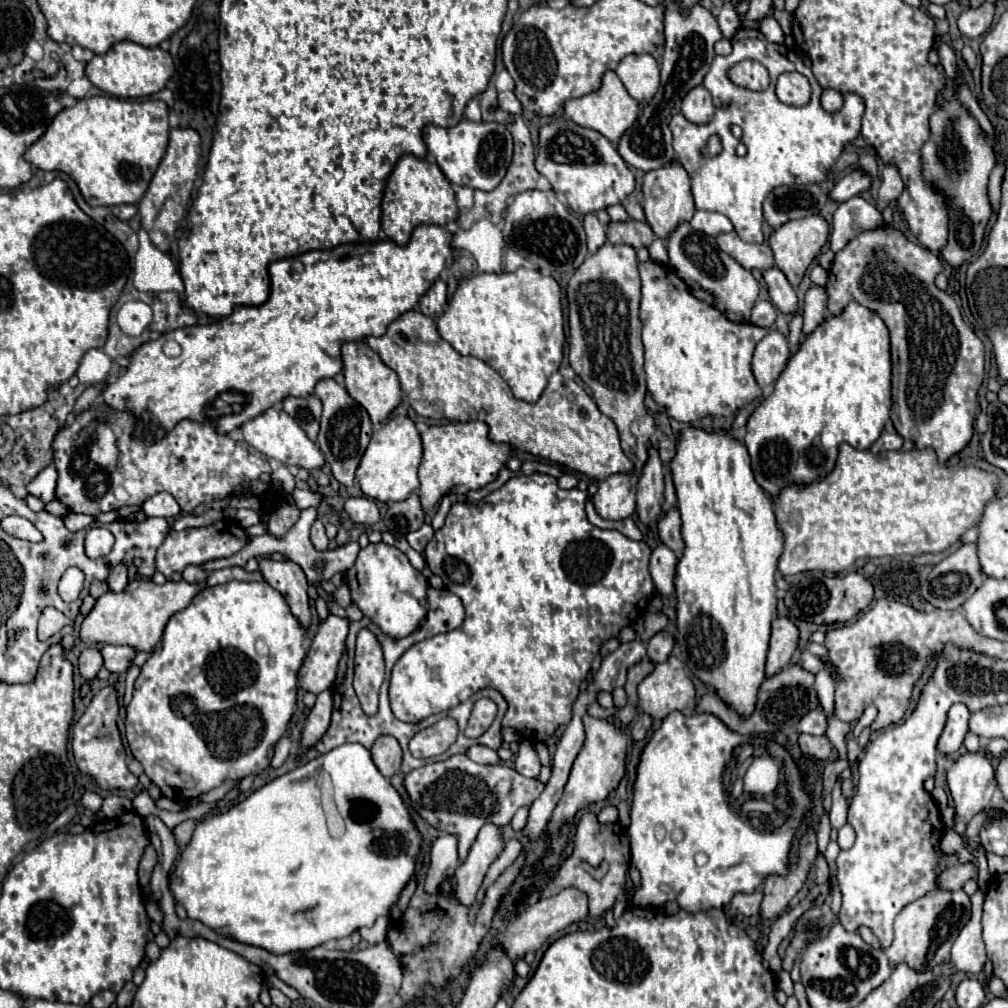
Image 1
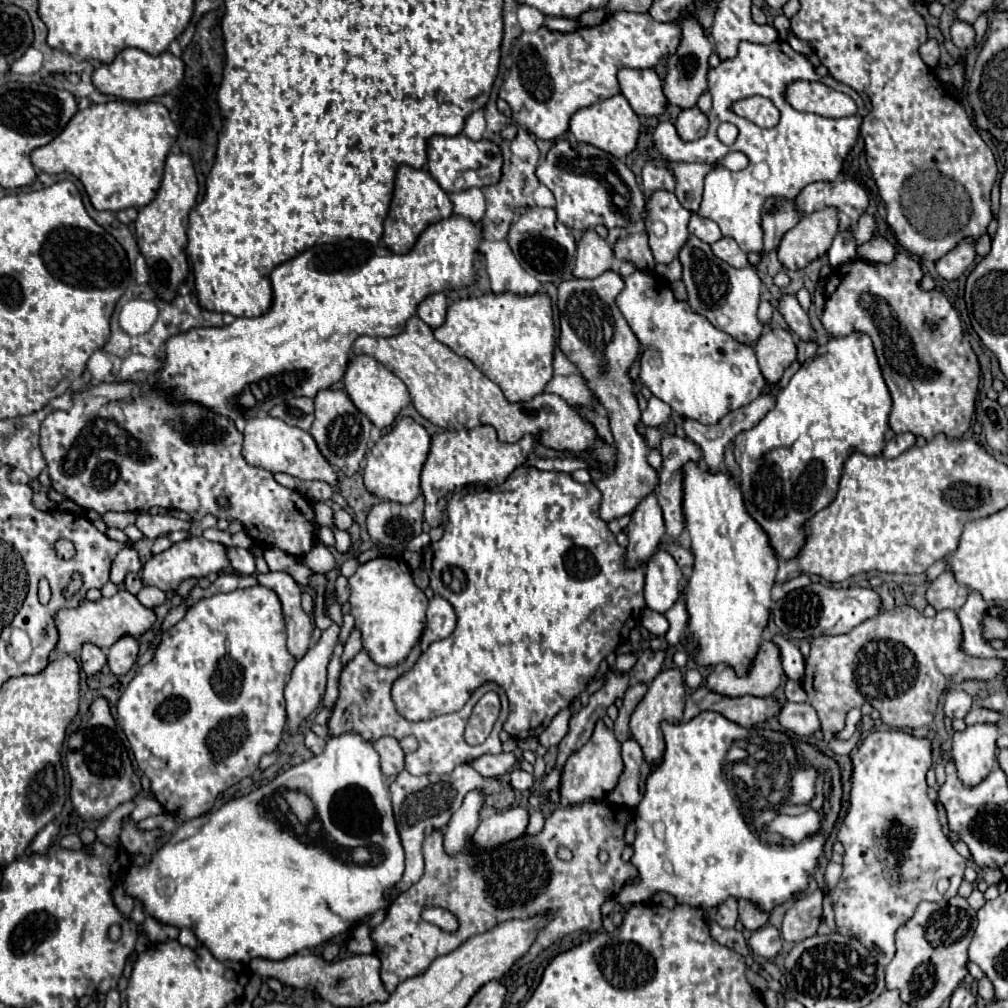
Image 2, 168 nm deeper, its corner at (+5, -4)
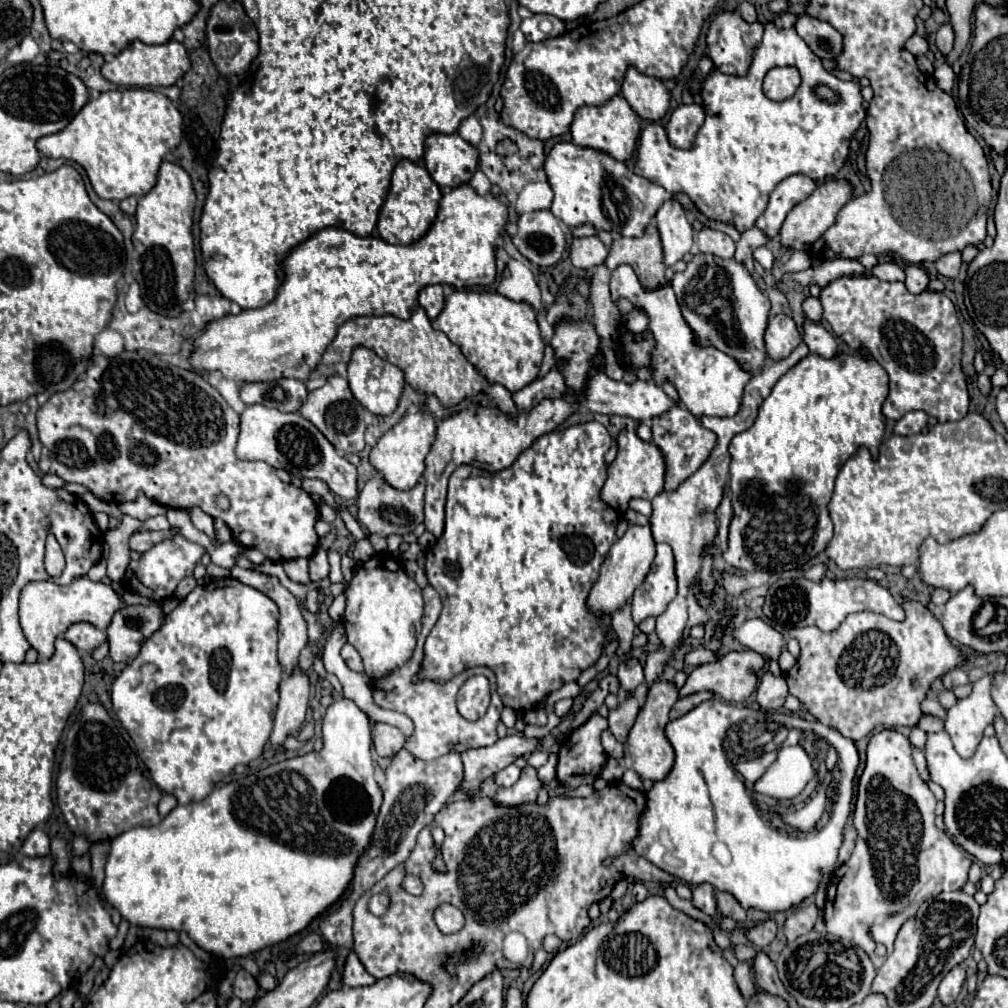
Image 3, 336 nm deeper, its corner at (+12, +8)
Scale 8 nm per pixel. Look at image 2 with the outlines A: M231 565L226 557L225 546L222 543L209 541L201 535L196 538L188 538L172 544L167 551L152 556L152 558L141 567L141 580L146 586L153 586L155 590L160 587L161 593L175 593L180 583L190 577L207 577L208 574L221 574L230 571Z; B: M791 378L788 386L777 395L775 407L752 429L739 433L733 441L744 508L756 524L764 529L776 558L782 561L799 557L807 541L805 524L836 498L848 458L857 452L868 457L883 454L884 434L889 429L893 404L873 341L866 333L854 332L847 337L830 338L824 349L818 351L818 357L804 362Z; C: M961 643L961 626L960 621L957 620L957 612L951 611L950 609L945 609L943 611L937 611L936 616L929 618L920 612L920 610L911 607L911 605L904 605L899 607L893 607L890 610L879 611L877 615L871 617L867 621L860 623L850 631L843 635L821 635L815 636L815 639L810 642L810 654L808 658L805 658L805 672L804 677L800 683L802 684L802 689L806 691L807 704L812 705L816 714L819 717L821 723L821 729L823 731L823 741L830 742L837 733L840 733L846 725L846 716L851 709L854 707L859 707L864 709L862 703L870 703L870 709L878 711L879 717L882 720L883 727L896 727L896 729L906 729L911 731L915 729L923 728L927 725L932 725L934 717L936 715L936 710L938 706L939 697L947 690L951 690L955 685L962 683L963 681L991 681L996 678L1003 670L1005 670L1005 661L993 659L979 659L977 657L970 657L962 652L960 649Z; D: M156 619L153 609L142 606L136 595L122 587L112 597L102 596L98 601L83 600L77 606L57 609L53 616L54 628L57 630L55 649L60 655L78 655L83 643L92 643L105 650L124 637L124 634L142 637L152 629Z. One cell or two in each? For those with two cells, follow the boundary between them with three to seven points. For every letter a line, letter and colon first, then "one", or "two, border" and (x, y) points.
A: one
B: one
C: one
D: one

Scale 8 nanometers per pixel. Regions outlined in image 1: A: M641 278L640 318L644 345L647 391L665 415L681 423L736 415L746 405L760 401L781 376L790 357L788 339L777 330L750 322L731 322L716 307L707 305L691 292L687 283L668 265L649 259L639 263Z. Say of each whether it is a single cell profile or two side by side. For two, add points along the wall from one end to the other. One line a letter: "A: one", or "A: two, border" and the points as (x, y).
A: two, border (769, 329), (754, 346), (751, 357), (751, 372), (754, 380), (766, 391)

